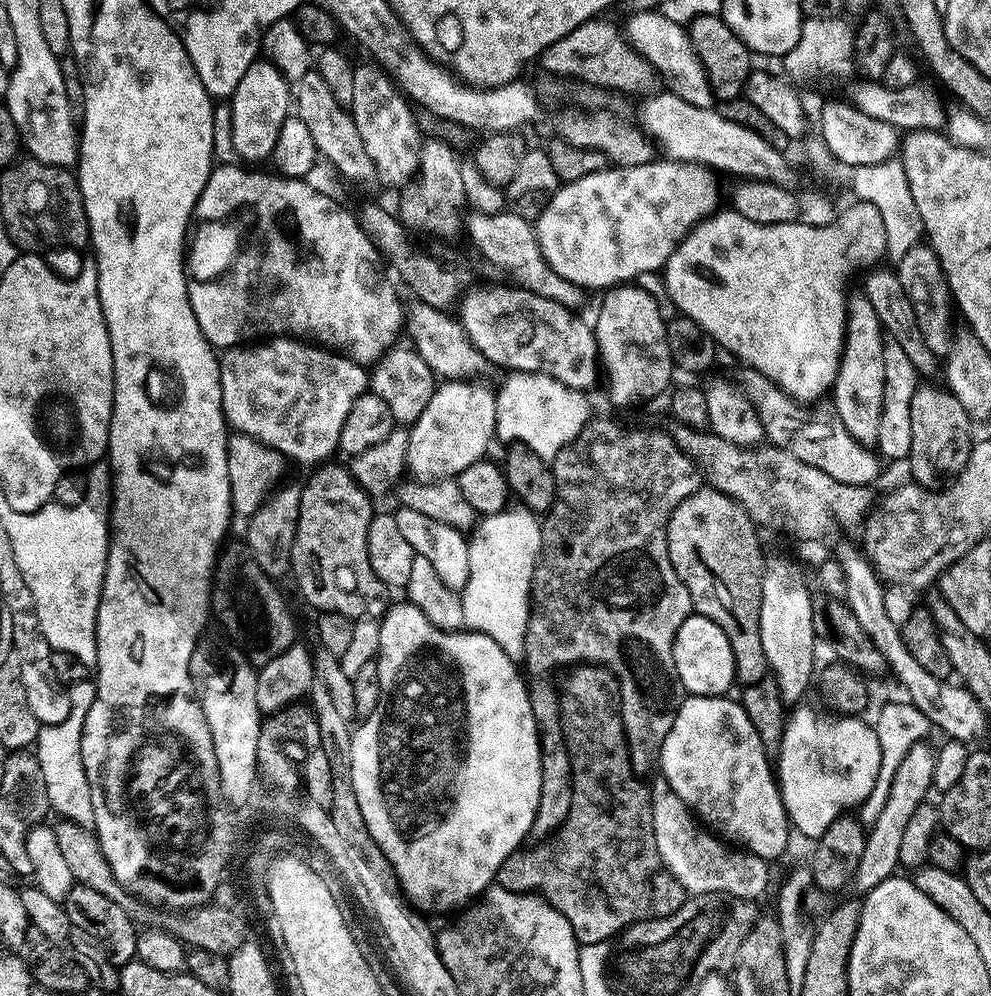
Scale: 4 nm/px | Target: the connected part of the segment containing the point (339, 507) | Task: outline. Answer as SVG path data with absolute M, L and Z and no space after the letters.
M328 462L317 467L308 481L303 481L300 490L300 513L298 514L298 530L294 534L292 547L291 579L296 579L296 588L304 595L310 607L320 612L340 612L343 616L360 618L367 608L372 608L385 591L381 580L376 578L370 566L370 554L366 550L366 538L370 534L370 522L374 515L373 497L358 486L343 463Z

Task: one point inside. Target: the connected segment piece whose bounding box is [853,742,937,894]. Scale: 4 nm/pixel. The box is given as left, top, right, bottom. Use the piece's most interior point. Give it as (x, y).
(912, 781)

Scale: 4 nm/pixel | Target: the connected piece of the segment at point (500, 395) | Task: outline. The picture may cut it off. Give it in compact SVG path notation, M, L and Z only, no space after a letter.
M513 372L496 392L497 441L524 444L538 458L553 461L570 441L587 426L588 400L583 391L571 388L546 374Z

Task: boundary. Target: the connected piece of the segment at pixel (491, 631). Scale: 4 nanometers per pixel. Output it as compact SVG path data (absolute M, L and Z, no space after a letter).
M505 508L490 516L484 516L469 537L468 555L470 573L466 586L461 589L464 628L480 632L494 639L511 660L523 661L525 654L526 626L529 622L533 570L541 550L542 524L539 517L525 508Z

